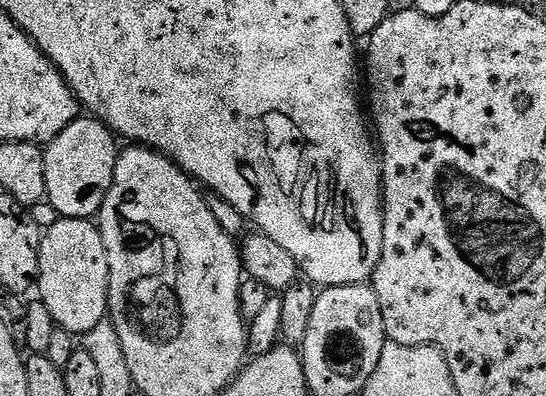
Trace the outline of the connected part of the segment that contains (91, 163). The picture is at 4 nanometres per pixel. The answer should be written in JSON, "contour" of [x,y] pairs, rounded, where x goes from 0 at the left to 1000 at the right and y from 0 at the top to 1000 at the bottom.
{"contour":[[[168,290],[143,293],[99,356],[81,369],[86,422],[86,508],[99,518],[110,551],[179,545],[207,470],[218,356],[207,328]]]}

